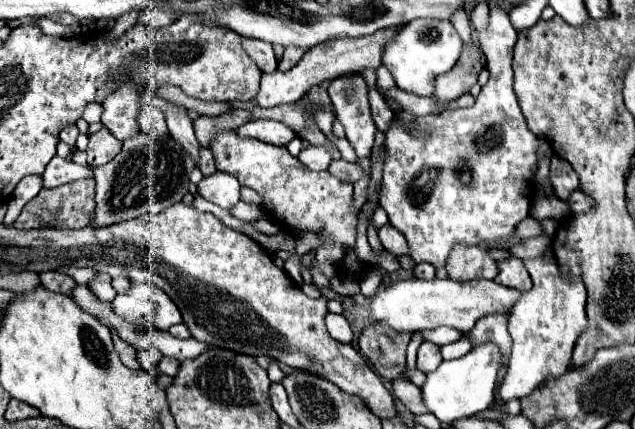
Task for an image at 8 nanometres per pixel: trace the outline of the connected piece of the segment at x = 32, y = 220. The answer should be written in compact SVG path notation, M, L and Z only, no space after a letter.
M80 179L56 189L42 189L32 201L28 201L16 219L16 229L40 229L40 227L54 227L54 229L82 229L92 223L92 215L96 209L94 179Z

